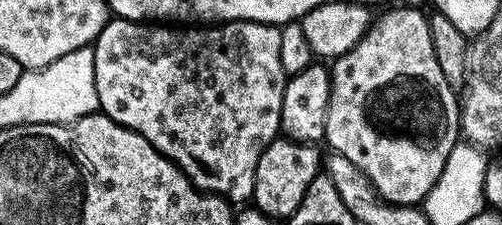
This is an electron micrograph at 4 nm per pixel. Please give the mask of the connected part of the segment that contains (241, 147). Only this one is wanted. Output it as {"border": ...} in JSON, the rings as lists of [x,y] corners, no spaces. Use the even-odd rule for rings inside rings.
{"border":[[[118,17],[105,23],[103,32],[99,32],[96,42],[92,45],[93,59],[95,60],[95,92],[100,113],[115,120],[115,124],[123,124],[123,128],[142,134],[160,154],[173,161],[189,177],[189,181],[197,189],[211,194],[219,194],[223,198],[228,198],[233,204],[248,203],[253,196],[255,168],[259,164],[259,156],[263,156],[263,152],[273,143],[273,139],[278,137],[281,129],[283,92],[287,81],[287,75],[283,72],[283,64],[279,61],[281,31],[276,25],[267,22],[189,24],[186,25],[189,26],[186,30],[176,30],[173,26],[176,25],[146,24]]]}

